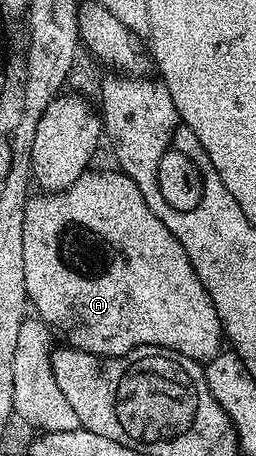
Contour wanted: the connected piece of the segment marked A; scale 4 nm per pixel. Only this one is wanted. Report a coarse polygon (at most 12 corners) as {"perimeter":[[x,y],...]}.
{"perimeter":[[121,171],[25,208],[35,316],[69,346],[201,363],[218,309]]}

